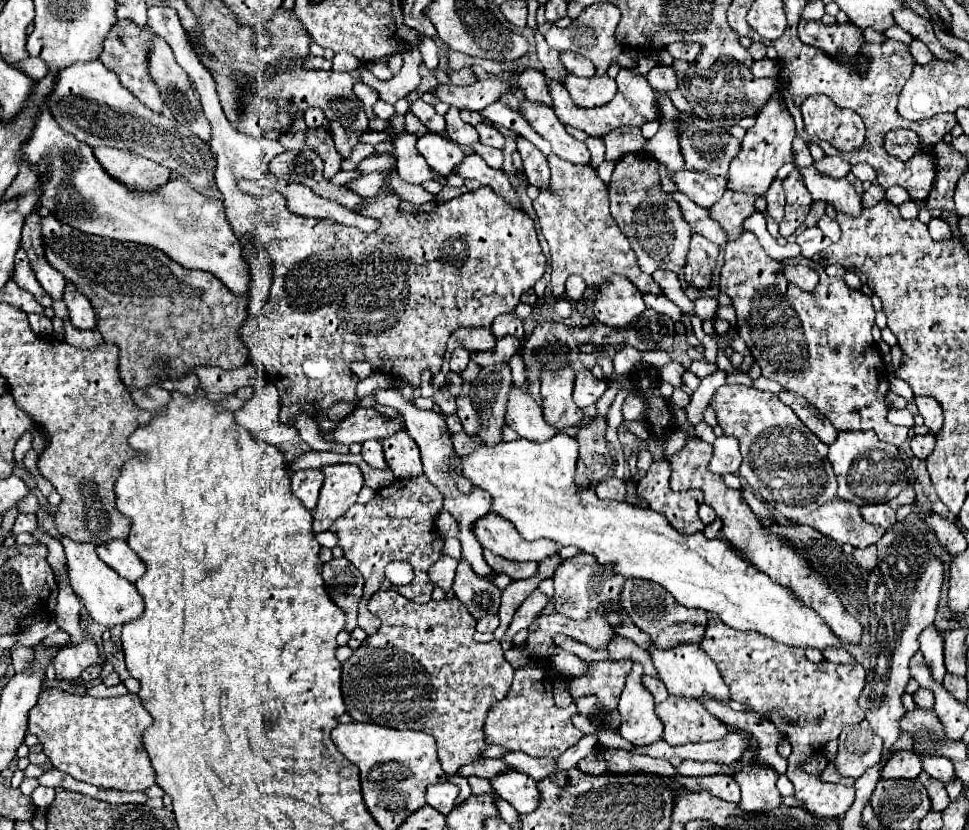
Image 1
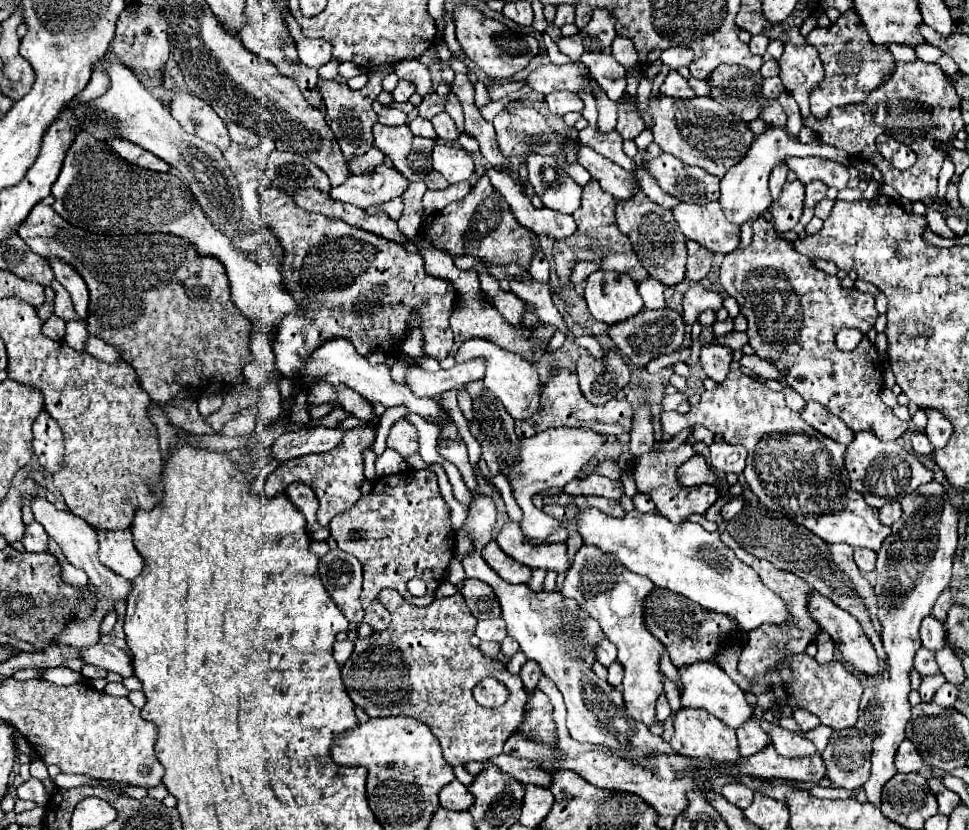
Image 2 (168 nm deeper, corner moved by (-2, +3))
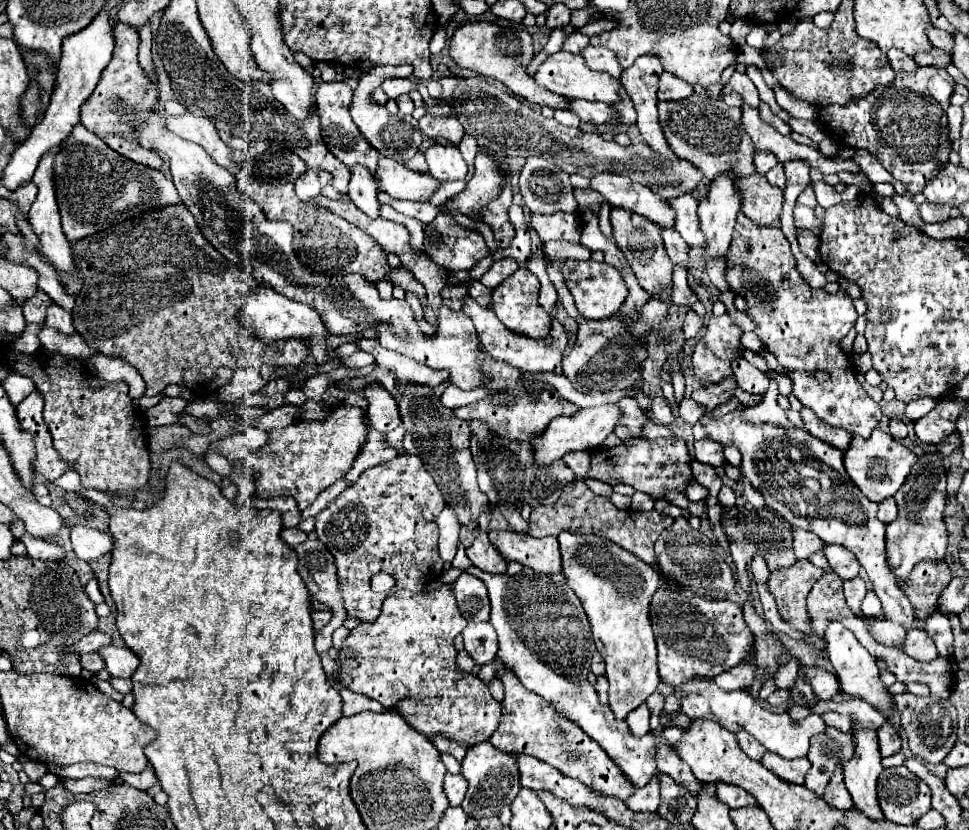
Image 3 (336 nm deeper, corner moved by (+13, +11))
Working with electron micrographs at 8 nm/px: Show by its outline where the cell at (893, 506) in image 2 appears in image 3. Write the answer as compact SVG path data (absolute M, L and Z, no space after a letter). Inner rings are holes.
M890 497L888 501L882 501L882 503L880 503L878 517L880 517L882 523L892 523L892 521L898 517L898 507L896 507L894 497Z

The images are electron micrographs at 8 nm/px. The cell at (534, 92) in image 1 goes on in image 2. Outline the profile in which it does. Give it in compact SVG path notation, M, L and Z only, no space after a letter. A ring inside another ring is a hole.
M553 91L545 95L545 101L549 105L549 111L563 117L569 111L583 111L583 101L575 93L567 91Z

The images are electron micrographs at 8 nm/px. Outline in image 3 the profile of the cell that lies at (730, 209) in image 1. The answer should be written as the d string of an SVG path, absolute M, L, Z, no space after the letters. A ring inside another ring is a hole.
M680 195L670 201L672 209L676 209L676 231L690 247L704 245L704 235L700 233L698 221L698 201L692 195Z

